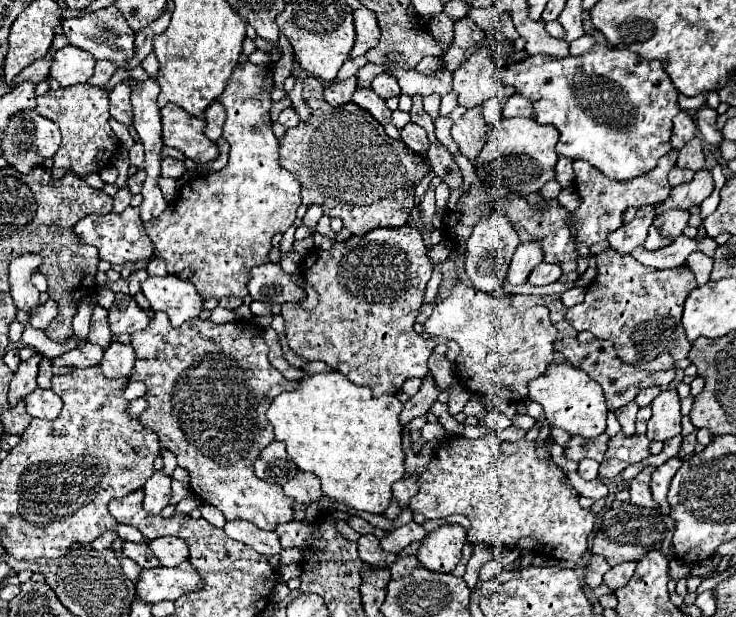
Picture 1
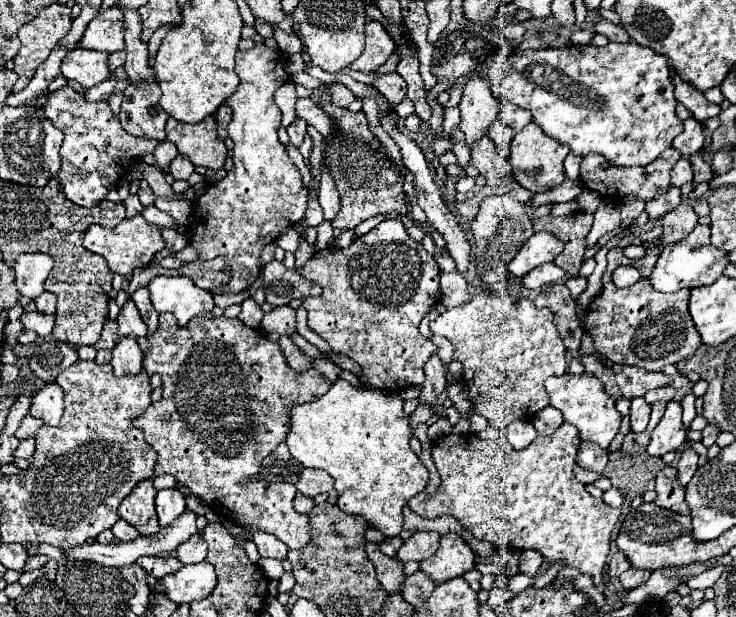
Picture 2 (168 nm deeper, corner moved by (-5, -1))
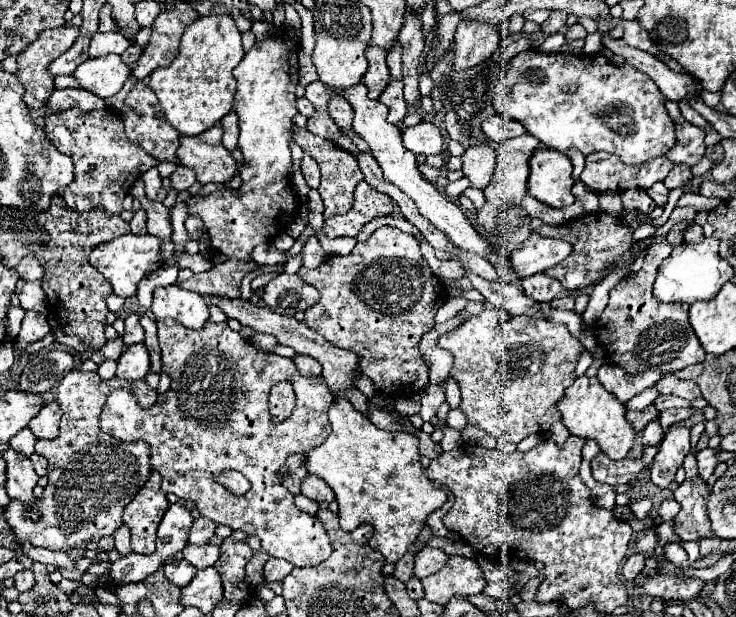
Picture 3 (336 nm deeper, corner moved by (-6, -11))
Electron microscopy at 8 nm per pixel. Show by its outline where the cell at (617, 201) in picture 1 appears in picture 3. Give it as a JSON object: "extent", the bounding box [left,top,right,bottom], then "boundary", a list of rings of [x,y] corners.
{"extent":[581,152,675,194],"boundary":[[[593,152],[587,156],[581,182],[595,194],[623,192],[629,188],[649,190],[655,182],[665,180],[675,164],[665,156],[653,158],[641,166],[625,166],[615,154]]]}

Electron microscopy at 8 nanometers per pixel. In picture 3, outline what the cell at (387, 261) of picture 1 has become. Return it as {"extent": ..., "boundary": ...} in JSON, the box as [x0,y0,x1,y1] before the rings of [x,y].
{"extent":[297,226,445,398],"boundary":[[[381,226],[381,228],[377,228],[365,242],[357,242],[357,246],[353,248],[351,254],[347,254],[347,256],[329,256],[319,268],[313,268],[313,270],[301,266],[299,272],[297,272],[297,276],[299,276],[305,284],[315,286],[315,288],[319,290],[319,294],[321,294],[321,300],[319,300],[315,306],[311,306],[309,310],[305,310],[305,324],[307,324],[309,328],[317,330],[327,342],[335,344],[337,348],[355,352],[357,358],[359,358],[359,370],[361,370],[361,374],[365,374],[367,378],[371,378],[371,382],[375,384],[375,390],[377,390],[379,394],[389,396],[389,398],[393,398],[393,396],[411,396],[411,394],[421,392],[421,390],[429,384],[427,364],[421,360],[421,354],[419,354],[419,342],[421,342],[421,336],[435,326],[435,314],[437,314],[437,310],[441,308],[439,302],[441,302],[445,290],[443,290],[443,284],[439,282],[439,278],[431,272],[431,268],[429,268],[429,264],[425,262],[425,258],[421,256],[421,252],[419,252],[419,242],[417,242],[411,234],[405,234],[405,232],[401,232],[401,230],[397,230],[397,228],[391,228],[391,226]]]}

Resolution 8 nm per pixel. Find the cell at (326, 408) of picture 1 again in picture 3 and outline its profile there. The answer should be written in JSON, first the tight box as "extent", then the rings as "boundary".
{"extent":[305,396,447,564],"boundary":[[[345,396],[335,398],[335,402],[331,404],[329,422],[331,422],[331,434],[327,436],[327,440],[323,444],[319,444],[317,448],[311,448],[305,454],[305,468],[309,474],[325,480],[325,484],[329,484],[331,490],[335,492],[335,498],[339,502],[341,528],[345,532],[349,532],[363,522],[371,524],[375,528],[375,532],[373,532],[369,544],[375,550],[379,550],[387,562],[395,564],[407,552],[407,548],[417,540],[425,518],[433,510],[437,510],[445,504],[447,494],[445,494],[445,490],[433,488],[433,484],[425,476],[421,462],[419,462],[419,438],[415,434],[409,434],[405,430],[385,432],[385,430],[377,428],[375,424],[371,424],[371,420],[365,414],[357,412]]]}

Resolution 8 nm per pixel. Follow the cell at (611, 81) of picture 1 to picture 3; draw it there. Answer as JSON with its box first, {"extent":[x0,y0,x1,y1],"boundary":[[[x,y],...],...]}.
{"extent":[493,50,677,164],"boundary":[[[527,50],[527,52],[521,52],[517,54],[511,64],[507,65],[506,70],[502,74],[502,80],[499,84],[495,85],[495,94],[493,94],[493,108],[497,114],[505,116],[505,118],[511,118],[511,120],[517,120],[521,122],[527,132],[531,136],[535,136],[541,144],[545,144],[547,148],[551,150],[557,150],[557,152],[567,152],[571,148],[577,148],[579,152],[583,152],[585,156],[589,156],[591,152],[609,152],[609,154],[617,154],[621,158],[623,164],[645,164],[649,162],[651,158],[657,158],[657,156],[665,156],[673,144],[677,144],[677,136],[675,136],[675,122],[671,120],[671,116],[667,114],[667,108],[665,108],[665,94],[657,88],[657,84],[647,76],[643,74],[641,70],[629,66],[627,62],[623,64],[615,64],[611,62],[609,58],[605,58],[601,52],[599,54],[567,54],[567,52],[557,52],[557,54],[541,54],[539,50]]]}

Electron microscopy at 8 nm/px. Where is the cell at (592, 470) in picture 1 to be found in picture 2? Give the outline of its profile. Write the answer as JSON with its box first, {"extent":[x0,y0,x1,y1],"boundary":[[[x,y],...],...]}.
{"extent":[578,442,608,472],"boundary":[[[582,442],[580,450],[578,450],[578,466],[586,468],[586,470],[596,470],[602,472],[604,466],[608,462],[608,450],[602,450],[600,446],[596,446],[594,442]]]}

